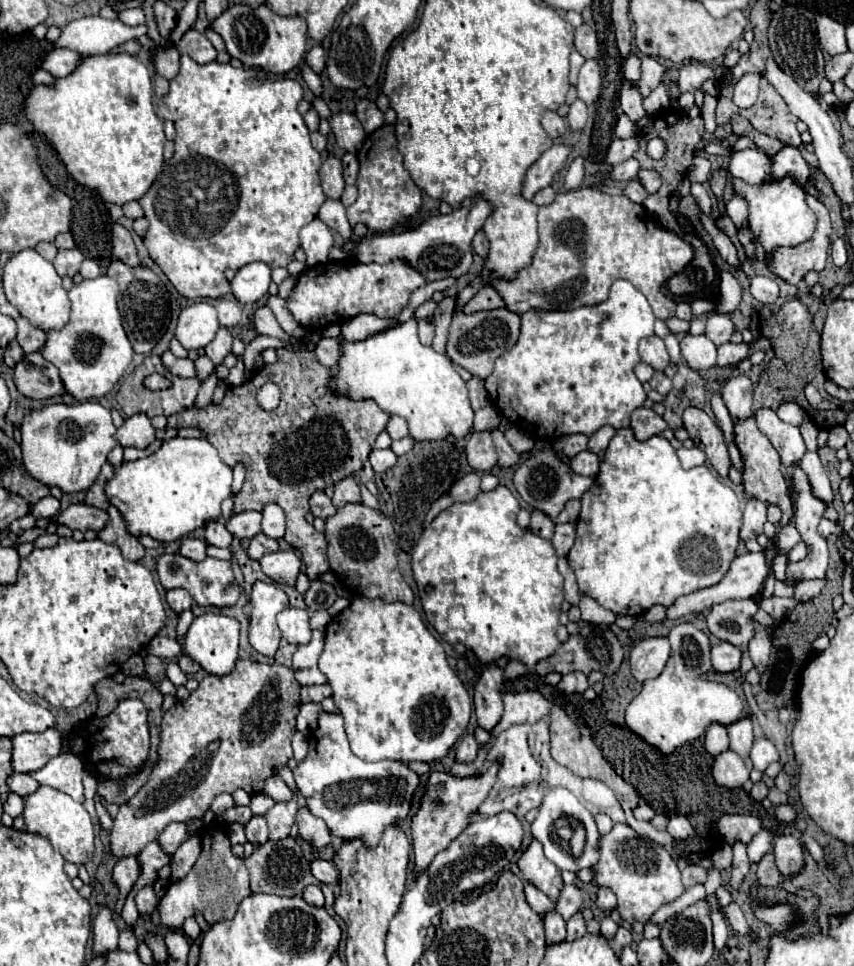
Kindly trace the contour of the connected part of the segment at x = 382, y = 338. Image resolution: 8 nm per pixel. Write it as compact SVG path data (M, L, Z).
M414 317L363 341L347 343L343 337L339 339L343 343L343 355L331 381L333 391L353 399L373 399L389 415L407 419L409 433L417 441L447 439L449 435L461 439L473 429L473 409L465 381L449 357L419 343Z

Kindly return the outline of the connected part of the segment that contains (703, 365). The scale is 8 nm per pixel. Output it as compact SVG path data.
M683 335L681 355L695 371L711 369L717 363L717 347L705 335Z

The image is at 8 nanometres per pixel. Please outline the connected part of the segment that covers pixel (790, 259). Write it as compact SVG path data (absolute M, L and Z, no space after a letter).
M807 195L809 207L817 215L817 229L815 237L799 247L781 247L773 253L771 263L767 265L769 271L783 277L787 283L799 283L807 271L821 271L827 263L829 251L829 235L831 235L831 221L825 205L815 197Z

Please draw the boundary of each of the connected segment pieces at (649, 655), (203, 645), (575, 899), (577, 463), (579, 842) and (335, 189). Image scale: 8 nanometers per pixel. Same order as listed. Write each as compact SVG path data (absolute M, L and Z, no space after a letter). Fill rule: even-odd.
M651 637L643 639L631 651L631 673L633 677L643 683L645 679L657 677L671 655L671 647L667 637Z
M203 613L195 617L183 643L183 651L193 661L197 661L207 673L213 675L227 675L235 667L237 649L239 649L239 621L221 613Z
M575 883L565 885L565 887L561 889L561 897L559 897L555 909L563 915L565 921L567 921L573 913L581 911L581 889L579 889L579 885L575 885Z
M581 451L571 459L571 469L577 475L587 475L587 477L595 477L599 471L599 457L595 453L589 451Z
M551 787L539 807L537 819L531 823L531 833L543 843L545 857L553 861L559 869L577 873L583 867L593 867L597 863L597 825L591 811L579 803L579 799L563 787Z
M329 155L319 169L319 177L321 177L321 187L325 191L327 197L331 199L339 199L343 193L343 167L341 161L335 155Z

